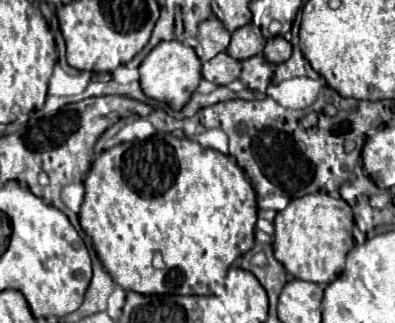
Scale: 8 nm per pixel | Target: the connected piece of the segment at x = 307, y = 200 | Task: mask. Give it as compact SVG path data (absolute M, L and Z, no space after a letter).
M326 191L292 199L290 205L276 215L274 227L274 257L296 279L328 285L342 273L346 253L354 245L352 209L344 199L330 197Z

